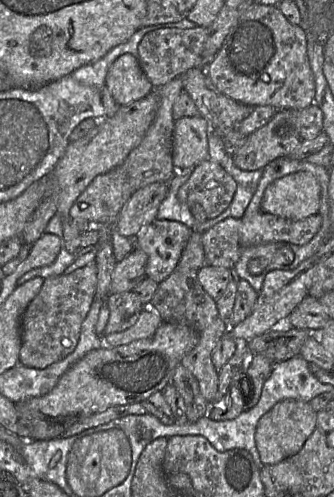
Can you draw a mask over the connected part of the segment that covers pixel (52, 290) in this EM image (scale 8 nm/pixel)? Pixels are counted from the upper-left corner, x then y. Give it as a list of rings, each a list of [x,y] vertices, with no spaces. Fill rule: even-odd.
[[[90,263],[69,274],[50,276],[44,280],[40,292],[29,303],[21,319],[21,348],[19,362],[37,369],[46,368],[69,355],[76,347],[82,322],[84,321],[97,288],[98,270],[96,263]]]

